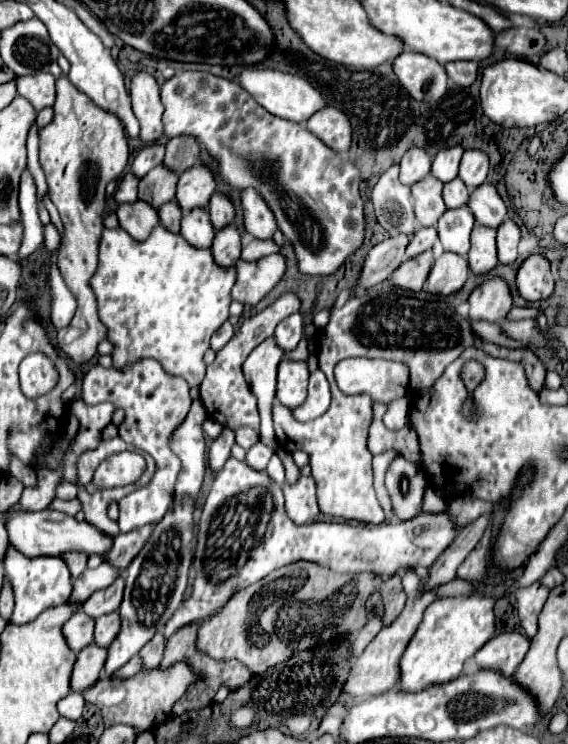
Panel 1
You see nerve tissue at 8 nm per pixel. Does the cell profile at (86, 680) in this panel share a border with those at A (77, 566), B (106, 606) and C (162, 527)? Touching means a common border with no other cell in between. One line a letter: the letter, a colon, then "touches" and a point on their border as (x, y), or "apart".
A: apart
B: apart
C: touches (104, 661)

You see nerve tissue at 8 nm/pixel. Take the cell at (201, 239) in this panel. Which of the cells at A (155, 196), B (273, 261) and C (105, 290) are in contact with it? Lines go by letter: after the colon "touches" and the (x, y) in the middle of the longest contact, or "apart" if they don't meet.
A: apart
B: apart
C: touches (192, 246)

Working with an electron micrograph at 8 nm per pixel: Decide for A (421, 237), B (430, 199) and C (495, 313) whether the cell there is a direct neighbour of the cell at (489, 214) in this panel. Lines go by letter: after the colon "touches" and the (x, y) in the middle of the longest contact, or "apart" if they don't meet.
A: apart
B: apart
C: apart

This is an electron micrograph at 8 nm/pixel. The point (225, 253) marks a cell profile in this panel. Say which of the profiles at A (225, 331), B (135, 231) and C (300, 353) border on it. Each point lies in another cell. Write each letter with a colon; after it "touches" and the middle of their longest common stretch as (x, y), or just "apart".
A: apart
B: apart
C: apart

